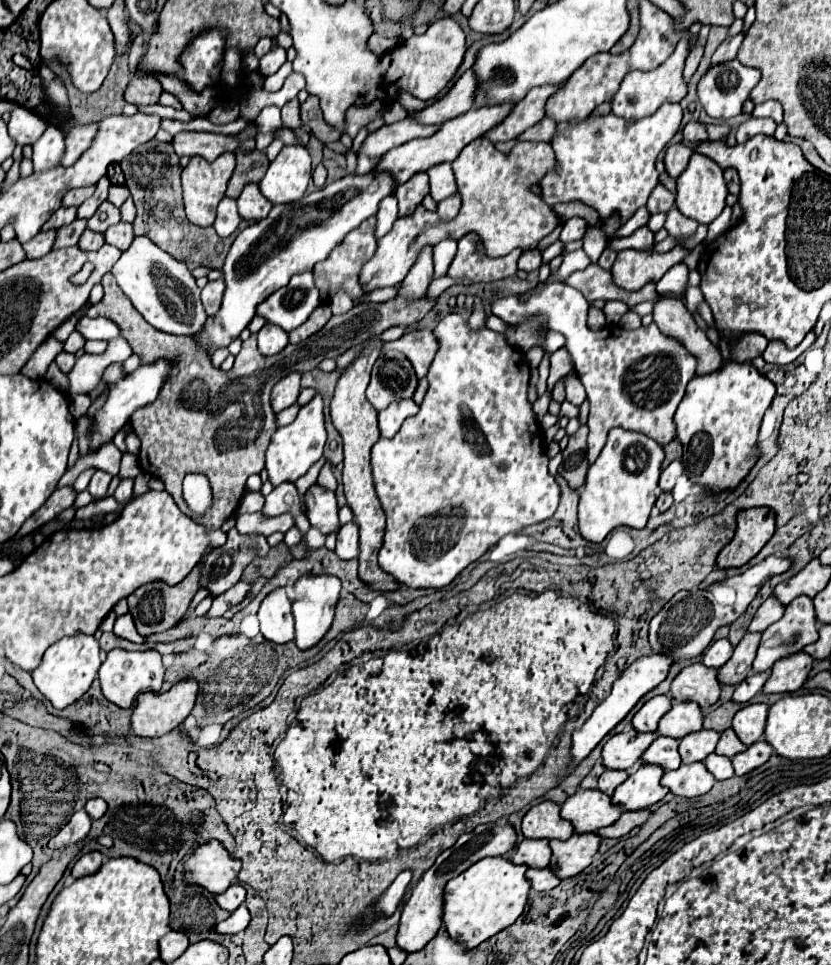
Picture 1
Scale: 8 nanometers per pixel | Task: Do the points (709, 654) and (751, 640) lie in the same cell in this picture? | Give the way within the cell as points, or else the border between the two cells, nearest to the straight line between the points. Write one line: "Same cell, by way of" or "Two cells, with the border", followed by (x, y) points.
Two cells, with the border (718, 669), (722, 667), (722, 665), (724, 665), (724, 663), (726, 663), (728, 659), (730, 659), (730, 657), (733, 655), (735, 648)

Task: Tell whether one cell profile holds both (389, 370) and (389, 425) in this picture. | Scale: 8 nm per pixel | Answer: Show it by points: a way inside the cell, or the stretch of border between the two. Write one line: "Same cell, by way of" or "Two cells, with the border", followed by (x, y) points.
Two cells, with the border (377, 412), (383, 411), (384, 409), (386, 409), (386, 407), (390, 406), (390, 403), (393, 403), (394, 401), (412, 398)

